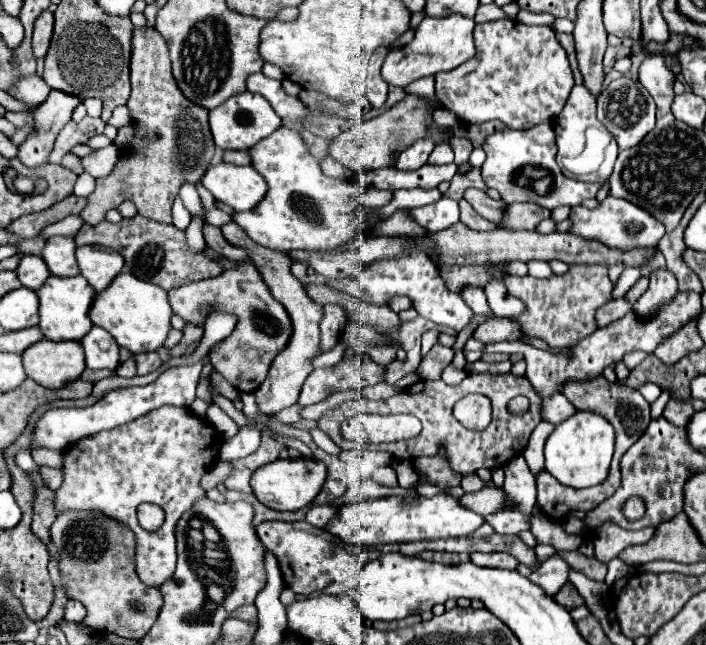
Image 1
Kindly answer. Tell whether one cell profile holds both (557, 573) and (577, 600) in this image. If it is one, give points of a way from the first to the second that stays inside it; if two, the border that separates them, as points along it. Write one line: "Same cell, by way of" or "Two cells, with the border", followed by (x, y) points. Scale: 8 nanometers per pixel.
Two cells, with the border (554, 597), (556, 595), (556, 592), (559, 592), (560, 588), (562, 588), (564, 584), (566, 584), (569, 581)

